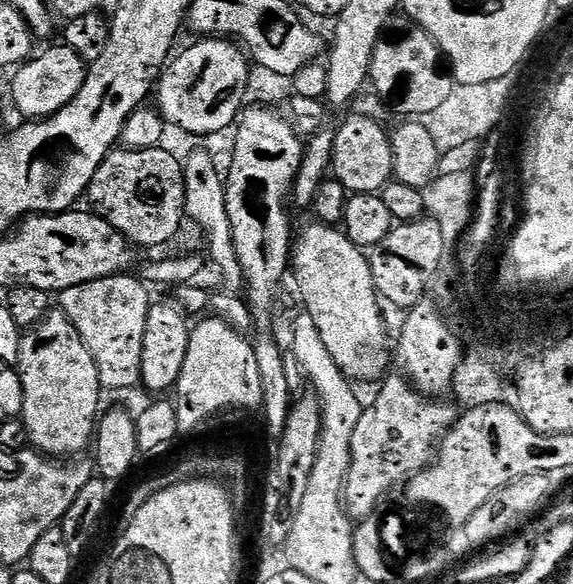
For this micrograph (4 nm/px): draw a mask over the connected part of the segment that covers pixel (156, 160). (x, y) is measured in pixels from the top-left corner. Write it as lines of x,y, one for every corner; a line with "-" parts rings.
115,148
103,160
88,191
88,202
112,228
122,233
127,243
162,246
178,234
185,212
183,163
162,149
128,150

